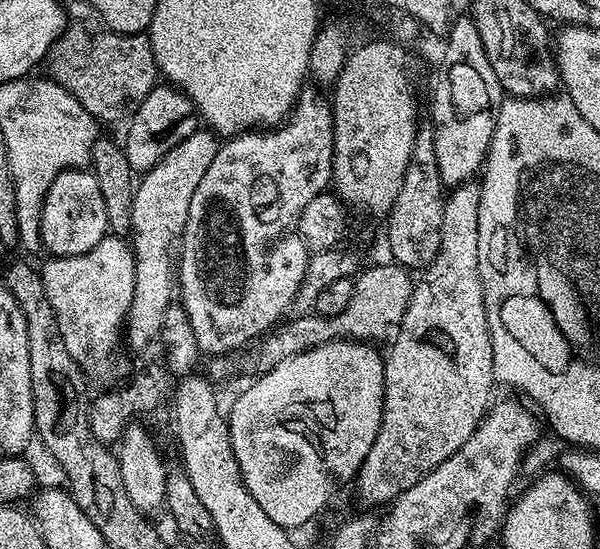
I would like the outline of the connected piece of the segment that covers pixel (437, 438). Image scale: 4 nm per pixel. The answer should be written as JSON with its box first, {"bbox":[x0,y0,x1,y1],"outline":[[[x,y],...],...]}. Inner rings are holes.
{"bbox":[356,183,495,505],"outline":[[[477,183],[459,184],[453,189],[454,192],[445,197],[442,206],[442,245],[433,260],[427,268],[421,273],[422,276],[417,277],[416,283],[413,285],[410,294],[410,305],[404,314],[404,318],[397,325],[396,335],[393,337],[394,345],[390,348],[390,353],[385,353],[386,362],[386,393],[384,394],[384,402],[382,403],[382,421],[380,422],[380,430],[376,434],[376,442],[372,442],[372,450],[368,450],[368,458],[364,458],[362,468],[356,477],[356,485],[358,484],[358,496],[366,504],[383,504],[389,505],[404,490],[408,490],[436,466],[440,466],[440,462],[444,462],[444,458],[452,458],[452,454],[456,454],[456,450],[460,450],[460,446],[464,446],[464,442],[468,442],[468,438],[472,436],[475,429],[478,428],[479,421],[482,420],[487,410],[491,407],[490,387],[495,387],[494,379],[494,359],[492,358],[492,338],[490,337],[490,327],[488,326],[488,318],[486,317],[486,307],[484,306],[484,290],[480,282],[480,266],[478,265],[478,211],[480,210],[480,188]]]}

